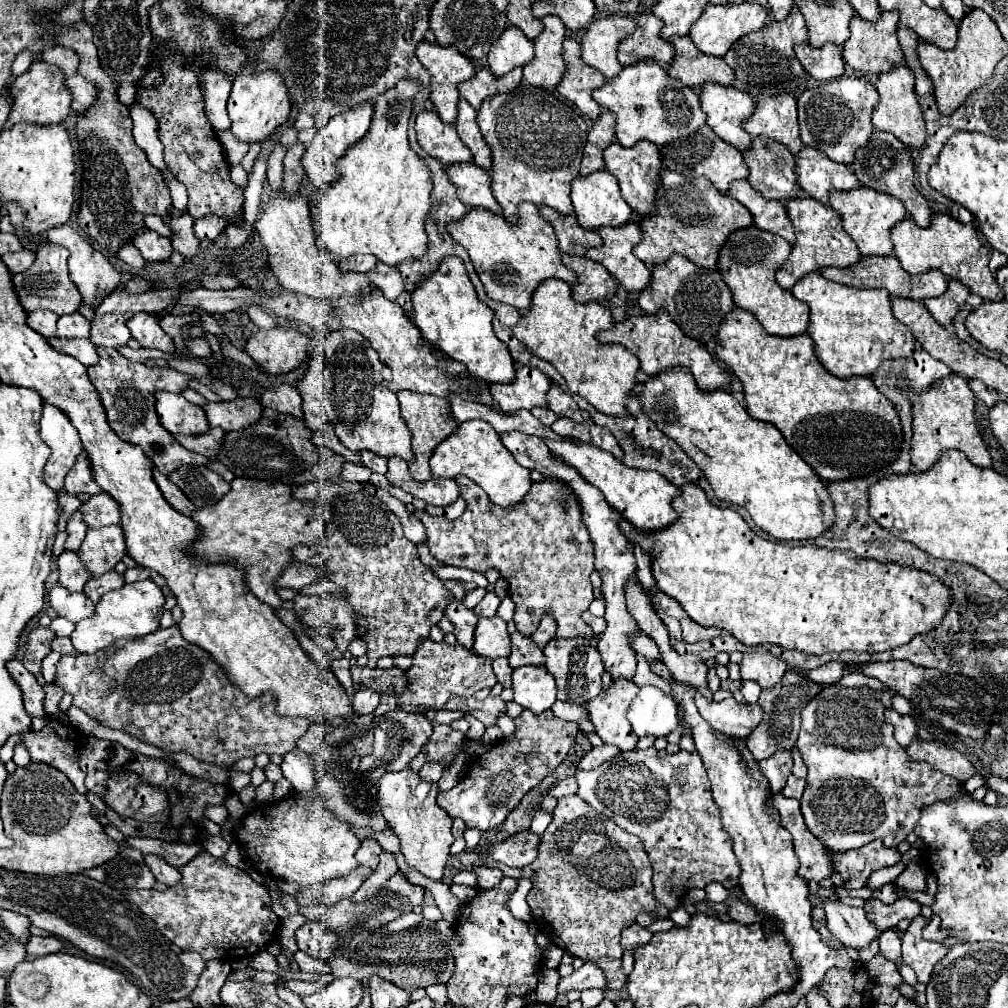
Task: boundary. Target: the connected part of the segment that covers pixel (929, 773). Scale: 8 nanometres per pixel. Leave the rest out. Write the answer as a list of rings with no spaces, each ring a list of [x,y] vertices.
[[[831,686],[823,692],[831,692],[825,704],[819,704],[819,698],[813,698],[801,710],[797,750],[809,768],[807,786],[801,798],[801,814],[805,818],[805,824],[815,838],[819,838],[825,846],[833,850],[843,852],[849,848],[861,848],[877,838],[881,838],[887,848],[895,848],[907,838],[907,834],[913,832],[919,820],[919,810],[925,804],[953,798],[961,790],[961,784],[955,782],[955,778],[933,770],[925,762],[911,762],[905,750],[895,742],[891,726],[883,722],[881,704],[869,698],[857,698],[853,694],[853,688]]]

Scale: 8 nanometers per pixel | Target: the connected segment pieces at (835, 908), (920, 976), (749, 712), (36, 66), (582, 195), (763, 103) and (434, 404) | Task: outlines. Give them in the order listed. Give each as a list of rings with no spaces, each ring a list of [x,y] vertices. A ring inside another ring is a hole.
[[[809,882],[809,902],[825,910],[827,926],[843,946],[851,946],[859,950],[865,948],[869,940],[879,938],[881,932],[865,918],[863,908],[853,908],[843,902],[823,900],[823,896],[819,896],[819,890],[821,886],[817,882]]]
[[[923,916],[913,918],[911,926],[907,928],[907,932],[901,938],[901,942],[903,942],[901,962],[907,964],[909,968],[913,968],[917,974],[917,982],[923,982],[923,984],[929,982],[935,964],[947,954],[947,948],[943,944],[927,942],[921,938],[921,930],[925,924],[927,924],[927,920]]]
[[[699,690],[695,692],[695,702],[699,708],[699,714],[709,722],[715,730],[733,736],[733,738],[747,738],[751,730],[759,724],[761,710],[757,704],[737,704],[735,698],[727,700],[709,700]]]
[[[41,60],[33,62],[31,68],[27,70],[27,74],[19,76],[11,84],[11,96],[13,96],[13,108],[5,122],[5,130],[17,122],[29,122],[29,124],[63,122],[67,118],[67,114],[71,112],[71,100],[73,100],[71,90],[65,86],[65,74],[57,66],[41,62]]]
[[[607,170],[595,172],[587,178],[577,176],[571,184],[571,200],[573,200],[573,208],[577,214],[579,224],[585,230],[599,230],[603,226],[611,226],[611,228],[619,228],[623,224],[627,224],[631,220],[631,208],[625,204],[625,200],[619,194],[619,186],[613,174],[609,174]]]
[[[789,94],[763,96],[757,102],[755,114],[745,122],[745,130],[751,136],[767,136],[787,146],[791,154],[799,154],[803,148],[797,122],[797,102]]]
[[[401,390],[397,394],[399,398],[399,404],[401,404],[401,414],[413,434],[413,454],[415,454],[415,460],[409,464],[409,472],[415,480],[423,482],[425,478],[431,478],[431,470],[429,470],[429,458],[431,458],[431,452],[433,448],[443,440],[447,438],[447,434],[453,434],[455,432],[455,418],[451,416],[449,412],[449,404],[447,404],[447,398],[439,398],[439,396],[433,396],[433,394],[415,394],[415,392],[407,392],[407,390]]]

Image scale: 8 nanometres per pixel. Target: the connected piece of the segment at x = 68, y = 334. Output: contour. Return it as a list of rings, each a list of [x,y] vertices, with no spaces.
[[[77,312],[61,316],[57,322],[57,338],[89,338],[91,324]]]

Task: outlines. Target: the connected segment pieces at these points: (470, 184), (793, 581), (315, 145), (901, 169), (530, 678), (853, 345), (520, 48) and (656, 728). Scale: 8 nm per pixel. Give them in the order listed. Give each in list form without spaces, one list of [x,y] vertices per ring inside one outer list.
[[[453,164],[447,168],[449,180],[455,184],[459,200],[469,208],[483,208],[501,214],[501,206],[491,192],[491,176],[477,164]]]
[[[687,482],[681,486],[681,494],[679,498],[675,496],[673,500],[673,508],[679,514],[677,520],[661,530],[639,530],[635,528],[631,522],[627,522],[623,516],[619,518],[619,530],[623,532],[623,536],[627,536],[635,546],[639,546],[641,550],[645,550],[647,554],[651,554],[651,570],[653,570],[653,578],[657,582],[657,588],[675,598],[681,608],[689,614],[691,620],[695,620],[701,626],[717,626],[717,628],[725,628],[727,632],[731,632],[737,640],[741,640],[743,644],[755,646],[755,644],[779,644],[783,648],[789,650],[803,650],[809,654],[825,654],[825,652],[843,652],[843,650],[853,650],[853,652],[883,652],[889,648],[897,648],[907,644],[915,634],[927,632],[931,630],[935,624],[939,626],[943,614],[947,612],[949,606],[949,590],[939,582],[937,576],[927,574],[927,572],[919,572],[915,568],[905,568],[899,564],[883,564],[883,562],[875,562],[875,560],[867,560],[867,558],[859,558],[851,552],[841,552],[841,550],[827,550],[827,548],[817,548],[817,546],[785,546],[779,542],[771,542],[765,540],[761,536],[757,536],[747,522],[731,508],[719,508],[715,504],[711,504],[705,496],[705,492],[701,490],[699,484],[695,482]]]
[[[361,102],[353,108],[349,108],[343,114],[337,114],[329,120],[329,124],[325,128],[321,128],[317,132],[317,136],[313,138],[313,142],[307,146],[305,154],[303,154],[303,168],[305,174],[309,176],[309,180],[319,188],[319,190],[327,190],[327,186],[337,178],[337,170],[335,170],[335,162],[345,154],[345,150],[355,144],[359,138],[363,138],[365,130],[371,124],[371,114],[373,114],[373,104],[371,102]]]
[[[875,130],[873,136],[871,136],[871,142],[867,142],[867,146],[863,150],[859,150],[855,162],[851,164],[851,170],[855,172],[855,176],[859,178],[859,182],[863,186],[899,198],[905,204],[909,216],[921,228],[927,228],[931,224],[933,210],[931,210],[929,202],[923,198],[923,194],[915,188],[915,164],[913,164],[913,158],[909,154],[907,146],[899,138],[895,138],[889,132]]]
[[[521,666],[513,670],[513,690],[515,702],[533,714],[541,714],[555,704],[555,678],[547,674],[543,666]]]
[[[811,272],[791,288],[791,294],[809,304],[811,314],[807,334],[815,342],[815,352],[821,364],[837,378],[869,378],[881,366],[881,362],[911,358],[915,350],[911,330],[893,318],[889,292],[883,288],[847,288],[843,284],[825,280],[819,272]]]
[[[509,26],[503,32],[503,38],[495,42],[491,54],[487,56],[491,72],[499,78],[517,66],[529,64],[533,58],[533,42],[527,40],[523,30]]]
[[[643,686],[629,706],[627,720],[633,726],[633,732],[643,736],[661,738],[673,732],[679,726],[677,704],[671,696],[663,694],[653,686]]]

